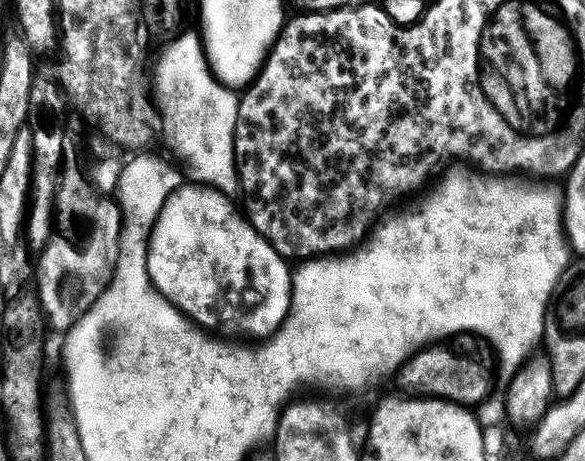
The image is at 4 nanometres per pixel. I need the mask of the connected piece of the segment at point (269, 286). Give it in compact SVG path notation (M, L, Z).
M183 185L165 203L157 224L153 227L153 237L149 244L149 276L155 290L172 307L178 307L188 319L202 329L213 327L242 327L264 341L280 329L282 320L261 319L261 306L269 299L269 294L286 294L290 287L285 283L291 274L290 264L274 249L265 238L253 228L253 224L233 203L228 195L222 195L211 187Z

